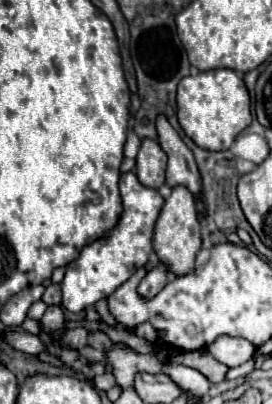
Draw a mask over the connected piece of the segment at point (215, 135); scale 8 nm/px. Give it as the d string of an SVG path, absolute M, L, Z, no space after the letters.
M212 69L198 75L188 75L178 83L178 121L184 133L202 149L224 151L232 145L238 133L252 123L250 95L242 77L232 69Z

